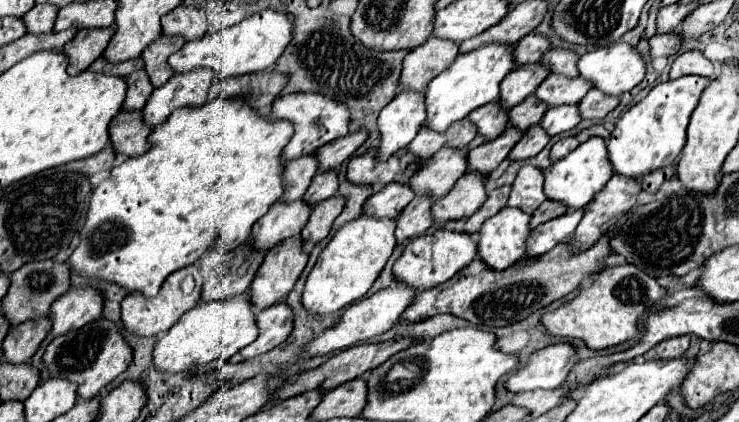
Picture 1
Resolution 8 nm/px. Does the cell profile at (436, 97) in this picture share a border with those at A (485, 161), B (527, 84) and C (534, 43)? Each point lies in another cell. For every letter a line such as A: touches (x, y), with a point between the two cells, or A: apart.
A: apart
B: touches (501, 82)
C: touches (513, 56)

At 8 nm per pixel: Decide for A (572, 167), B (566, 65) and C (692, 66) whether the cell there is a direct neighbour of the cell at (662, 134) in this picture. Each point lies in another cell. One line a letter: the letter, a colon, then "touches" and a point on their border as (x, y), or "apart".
A: touches (608, 156)
B: apart
C: touches (692, 74)

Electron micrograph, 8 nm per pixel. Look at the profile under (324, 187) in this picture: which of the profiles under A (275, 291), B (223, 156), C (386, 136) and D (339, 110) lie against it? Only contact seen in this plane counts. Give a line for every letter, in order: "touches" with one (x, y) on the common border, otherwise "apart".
A: apart
B: apart
C: apart
D: apart

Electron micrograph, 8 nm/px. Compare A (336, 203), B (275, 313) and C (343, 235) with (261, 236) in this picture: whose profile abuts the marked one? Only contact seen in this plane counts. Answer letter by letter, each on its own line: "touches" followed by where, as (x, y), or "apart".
A: touches (306, 223)
B: apart
C: apart

